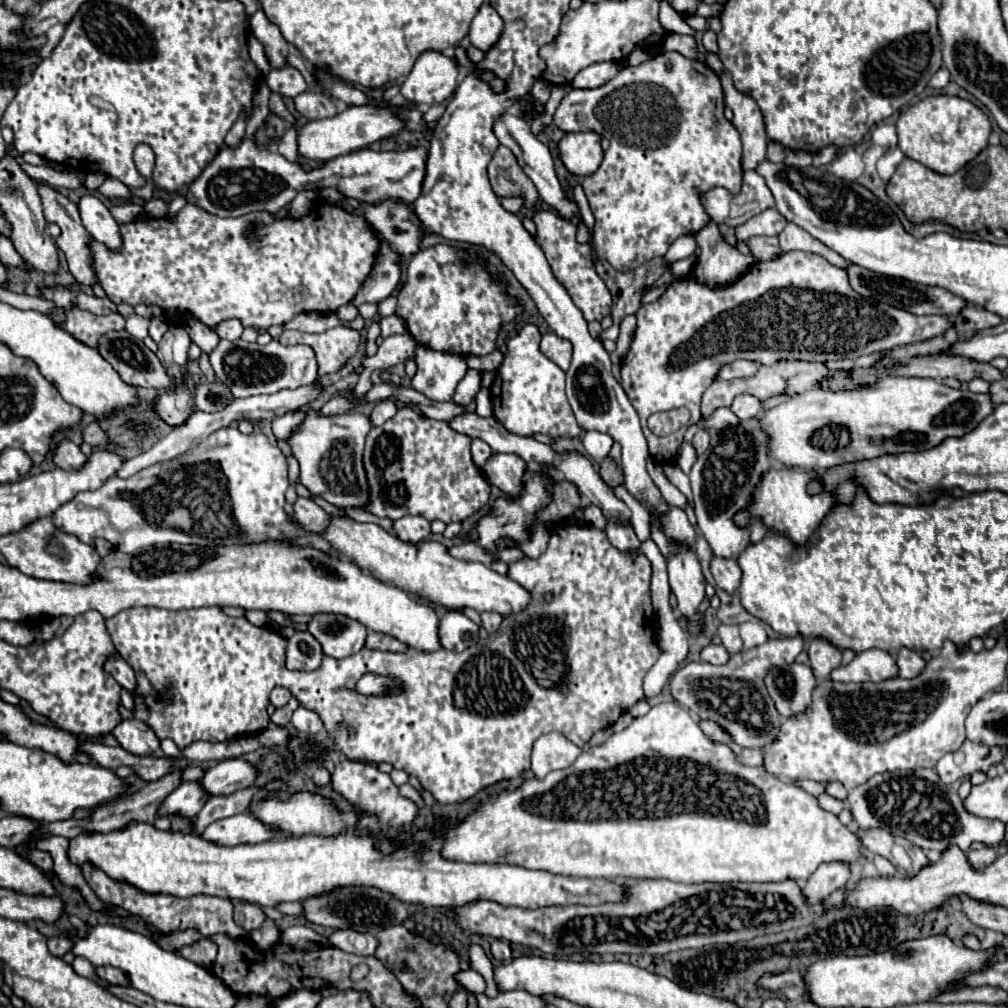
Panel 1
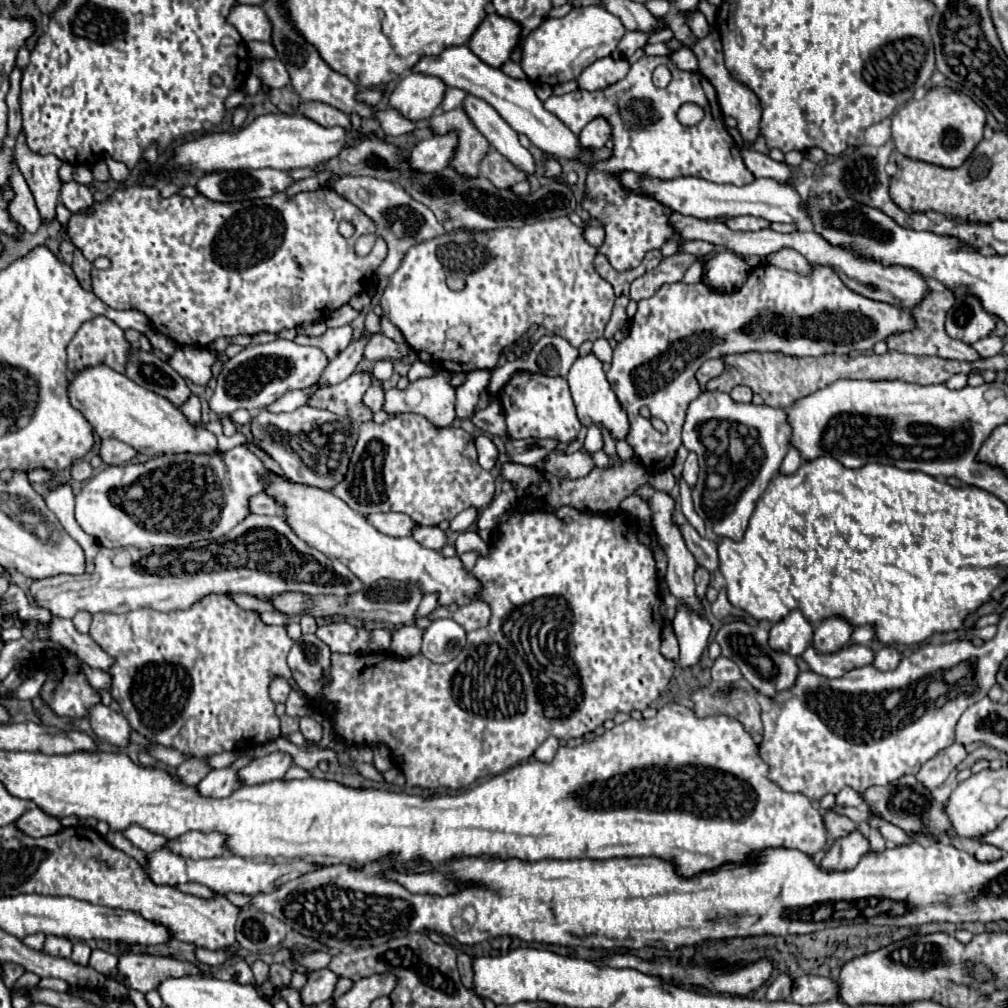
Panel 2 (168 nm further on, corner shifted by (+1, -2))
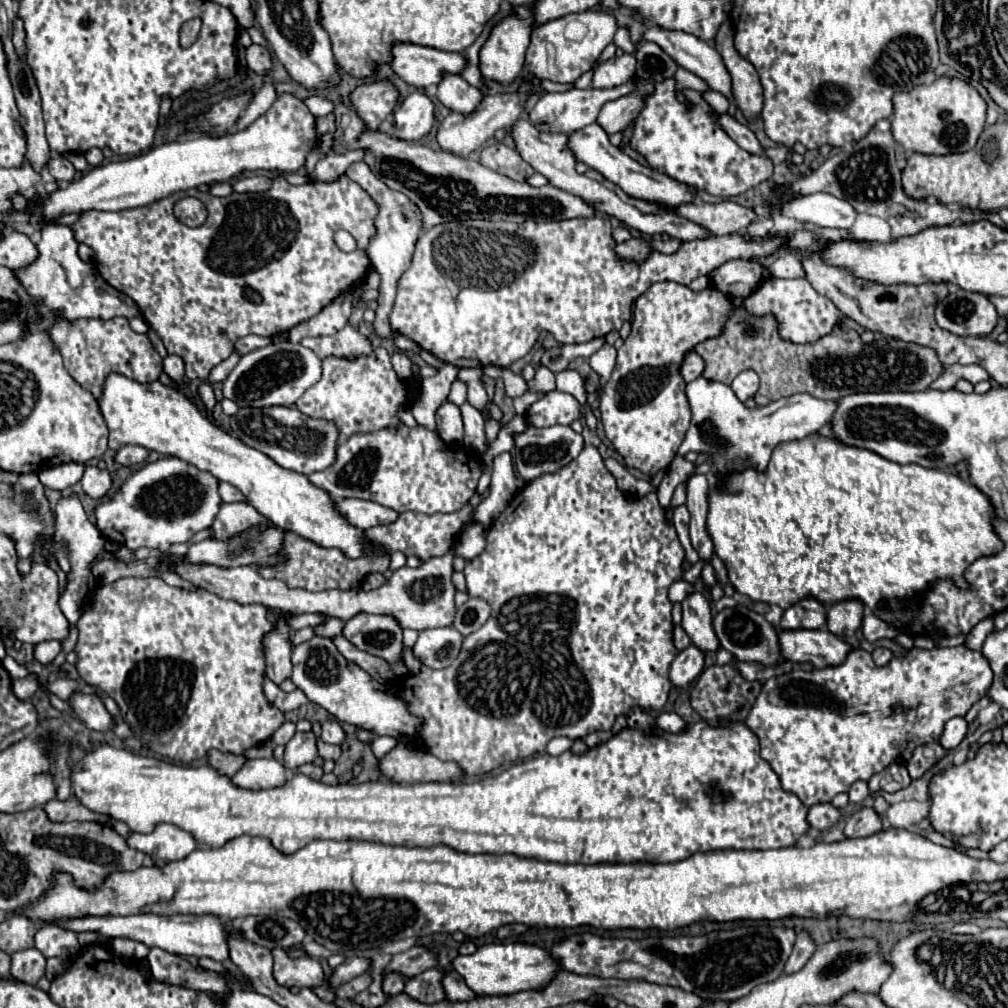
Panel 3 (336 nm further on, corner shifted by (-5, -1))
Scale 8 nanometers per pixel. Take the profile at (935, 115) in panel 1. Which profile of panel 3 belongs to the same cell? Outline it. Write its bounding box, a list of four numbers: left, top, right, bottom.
[892,78,986,154]

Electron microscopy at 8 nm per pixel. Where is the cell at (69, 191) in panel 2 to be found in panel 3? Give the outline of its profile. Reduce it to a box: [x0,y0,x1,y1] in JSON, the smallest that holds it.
[48,156,76,182]

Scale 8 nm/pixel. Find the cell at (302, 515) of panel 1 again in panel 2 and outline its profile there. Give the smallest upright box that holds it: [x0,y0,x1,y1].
[250,493,284,515]

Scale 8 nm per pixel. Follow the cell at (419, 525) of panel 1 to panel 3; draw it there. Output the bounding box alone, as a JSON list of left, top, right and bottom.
[338,500,400,528]

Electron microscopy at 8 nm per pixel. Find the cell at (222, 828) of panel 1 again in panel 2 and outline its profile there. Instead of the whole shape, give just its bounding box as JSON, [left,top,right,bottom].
[164,831,224,859]

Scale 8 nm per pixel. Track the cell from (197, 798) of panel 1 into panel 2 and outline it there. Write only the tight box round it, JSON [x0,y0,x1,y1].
[198,767,244,797]

